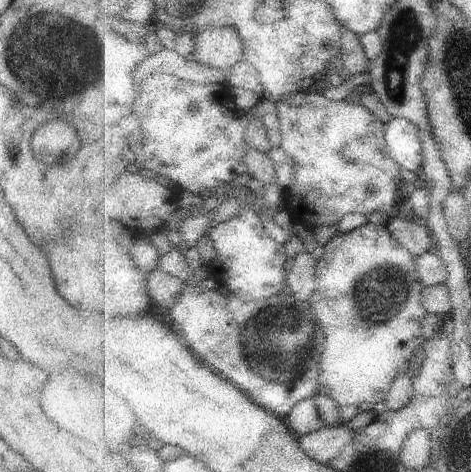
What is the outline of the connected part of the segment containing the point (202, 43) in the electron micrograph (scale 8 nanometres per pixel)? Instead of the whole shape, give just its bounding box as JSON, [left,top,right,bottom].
[194,27,247,70]

